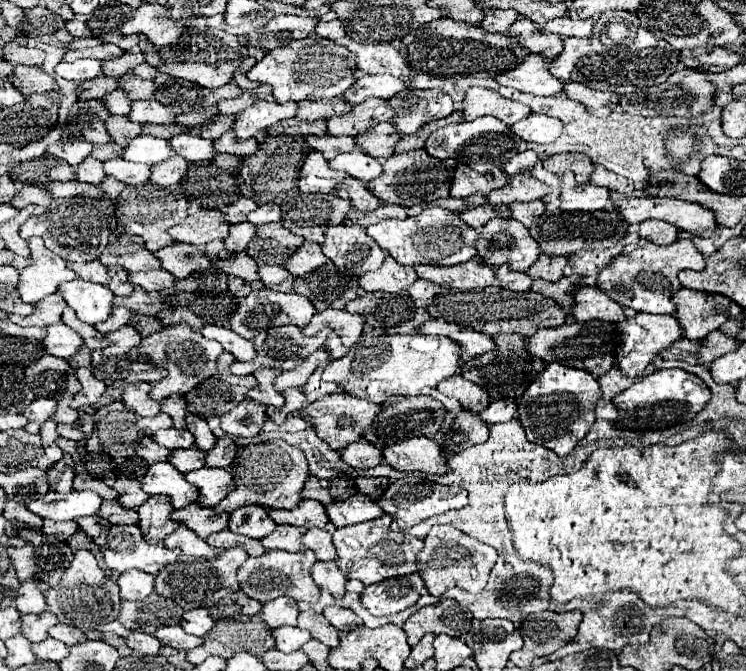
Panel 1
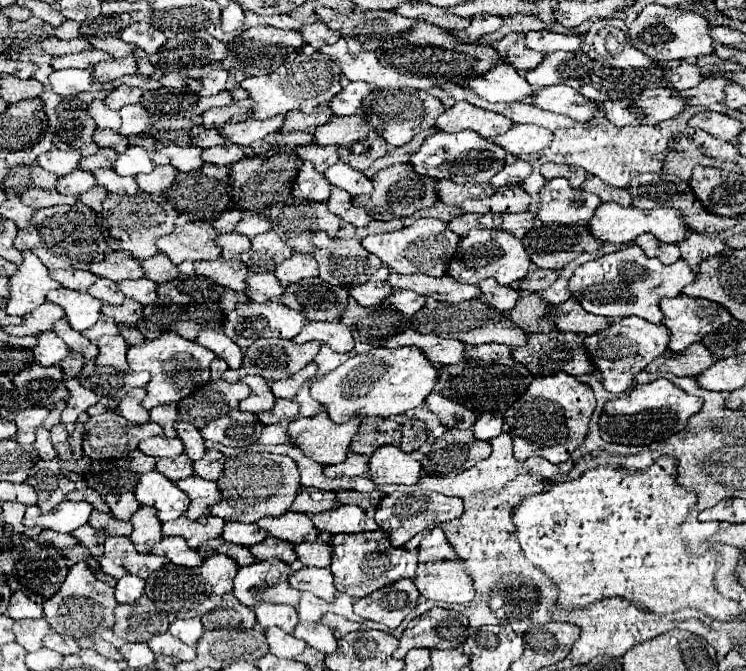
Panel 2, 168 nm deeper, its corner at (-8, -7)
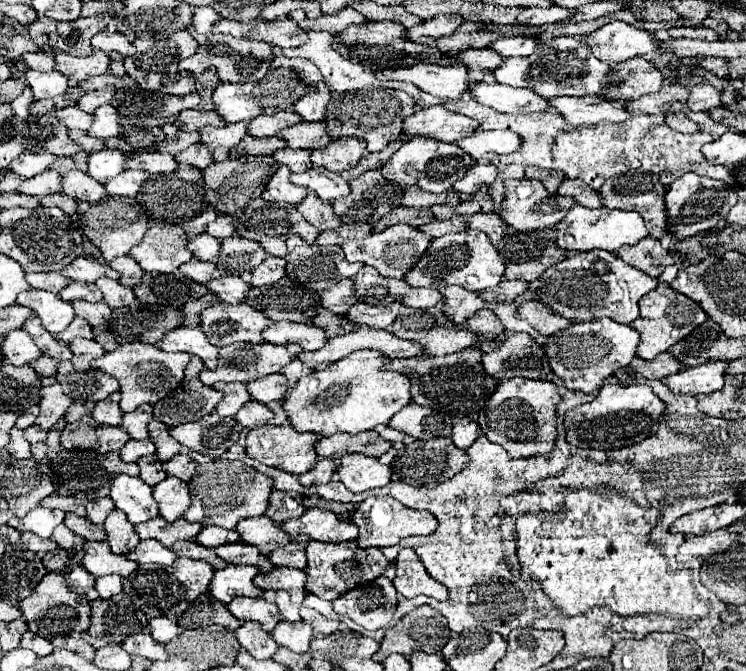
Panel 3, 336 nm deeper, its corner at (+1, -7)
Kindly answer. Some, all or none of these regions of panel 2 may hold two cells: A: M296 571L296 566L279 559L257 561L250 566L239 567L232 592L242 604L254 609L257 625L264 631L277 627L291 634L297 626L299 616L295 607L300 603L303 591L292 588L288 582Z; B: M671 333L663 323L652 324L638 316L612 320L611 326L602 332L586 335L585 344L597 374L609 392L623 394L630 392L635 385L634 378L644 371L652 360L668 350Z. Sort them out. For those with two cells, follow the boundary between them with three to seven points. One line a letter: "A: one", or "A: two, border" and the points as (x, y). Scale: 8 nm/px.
A: two, border (252, 607), (262, 601), (288, 604), (294, 607)
B: one

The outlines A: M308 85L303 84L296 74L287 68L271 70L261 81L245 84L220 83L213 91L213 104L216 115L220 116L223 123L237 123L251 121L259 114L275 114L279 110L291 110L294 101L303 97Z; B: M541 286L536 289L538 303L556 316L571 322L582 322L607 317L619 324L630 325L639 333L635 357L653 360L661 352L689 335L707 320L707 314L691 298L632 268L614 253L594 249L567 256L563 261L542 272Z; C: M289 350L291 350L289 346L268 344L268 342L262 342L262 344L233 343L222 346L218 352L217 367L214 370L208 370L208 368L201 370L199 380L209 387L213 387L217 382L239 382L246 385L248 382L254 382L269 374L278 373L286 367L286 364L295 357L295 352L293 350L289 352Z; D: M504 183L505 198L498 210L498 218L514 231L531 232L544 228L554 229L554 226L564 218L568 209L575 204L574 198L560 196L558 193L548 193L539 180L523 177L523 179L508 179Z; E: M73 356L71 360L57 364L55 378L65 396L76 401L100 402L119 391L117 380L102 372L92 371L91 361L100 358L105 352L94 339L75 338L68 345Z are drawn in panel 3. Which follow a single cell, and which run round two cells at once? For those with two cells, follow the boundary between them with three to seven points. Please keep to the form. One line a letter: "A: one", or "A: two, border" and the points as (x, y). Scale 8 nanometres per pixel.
A: one
B: two, border (660, 283), (638, 300), (639, 313), (630, 325)
C: one
D: one
E: one

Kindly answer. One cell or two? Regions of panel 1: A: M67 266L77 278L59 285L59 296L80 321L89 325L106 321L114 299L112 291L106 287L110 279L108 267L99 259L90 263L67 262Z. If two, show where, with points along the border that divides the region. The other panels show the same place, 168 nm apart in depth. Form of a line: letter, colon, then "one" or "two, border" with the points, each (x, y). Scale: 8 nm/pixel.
A: two, border (77, 278), (91, 281), (105, 285)

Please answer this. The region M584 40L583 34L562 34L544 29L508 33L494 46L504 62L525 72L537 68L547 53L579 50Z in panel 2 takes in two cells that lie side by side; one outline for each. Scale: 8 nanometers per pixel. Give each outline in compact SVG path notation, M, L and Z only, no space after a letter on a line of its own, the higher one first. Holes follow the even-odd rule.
M547 29L527 32L525 36L528 48L544 53L579 50L584 40L583 34L562 34Z
M511 32L494 45L500 56L504 58L504 62L513 64L523 72L537 68L547 55L547 53L528 48L525 36L526 33Z

